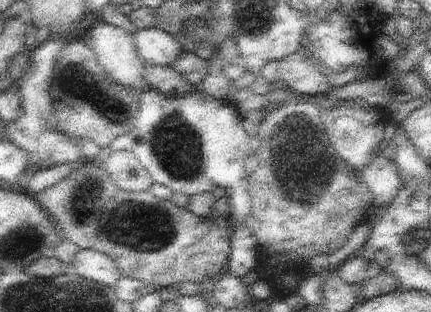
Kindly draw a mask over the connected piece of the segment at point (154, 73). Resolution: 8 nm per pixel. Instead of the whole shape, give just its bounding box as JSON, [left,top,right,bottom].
[145,64,193,97]

